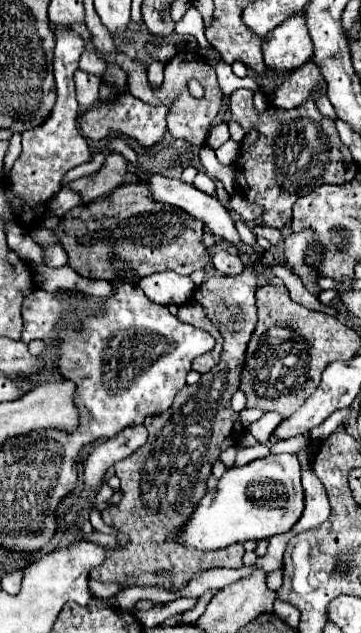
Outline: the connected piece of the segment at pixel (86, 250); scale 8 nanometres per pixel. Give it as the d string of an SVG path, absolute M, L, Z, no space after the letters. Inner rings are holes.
M124 183L102 201L70 209L54 231L68 253L68 265L88 279L132 279L158 271L190 275L210 263L208 249L202 243L204 223L174 205L154 201L144 183ZM114 261L122 261L124 269L118 271Z

